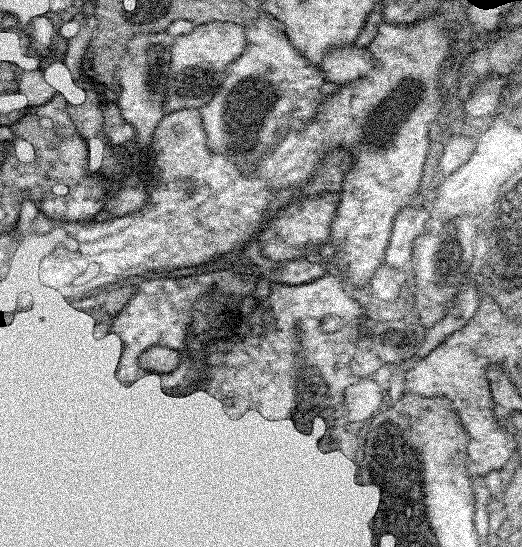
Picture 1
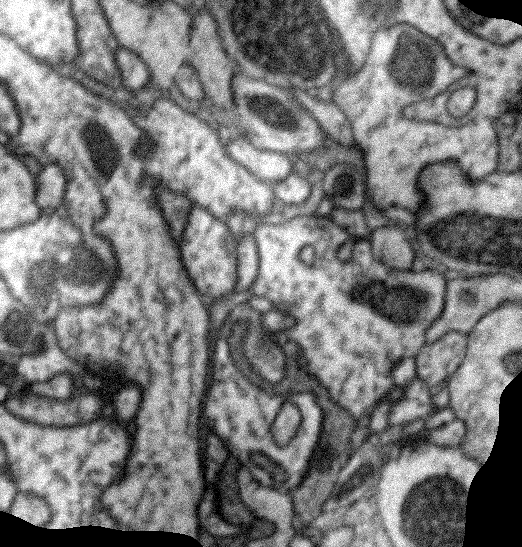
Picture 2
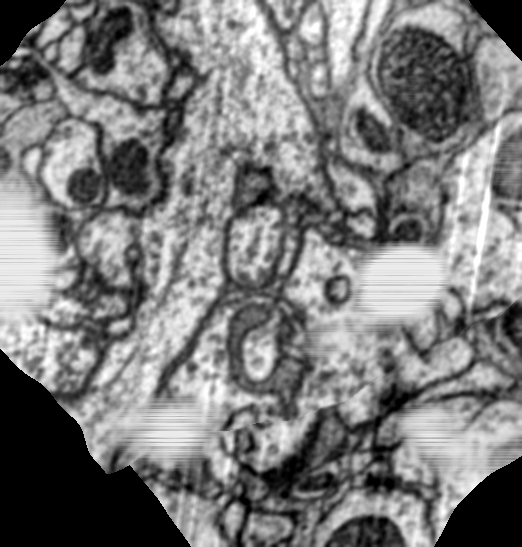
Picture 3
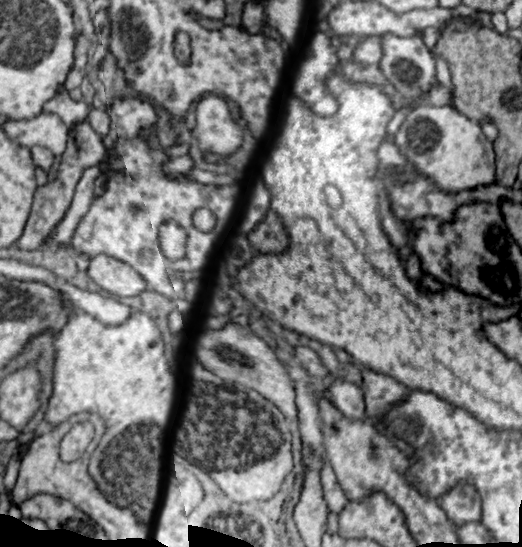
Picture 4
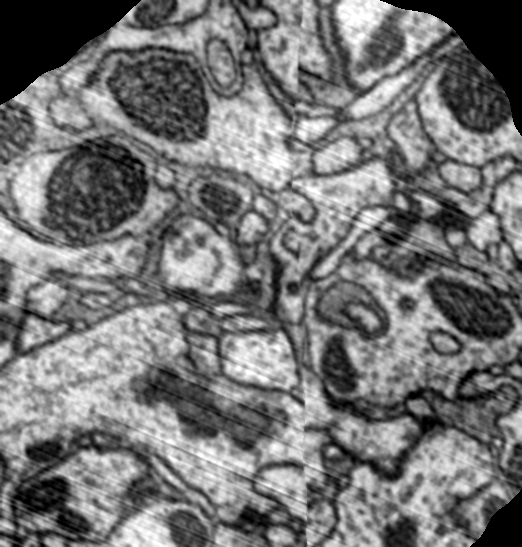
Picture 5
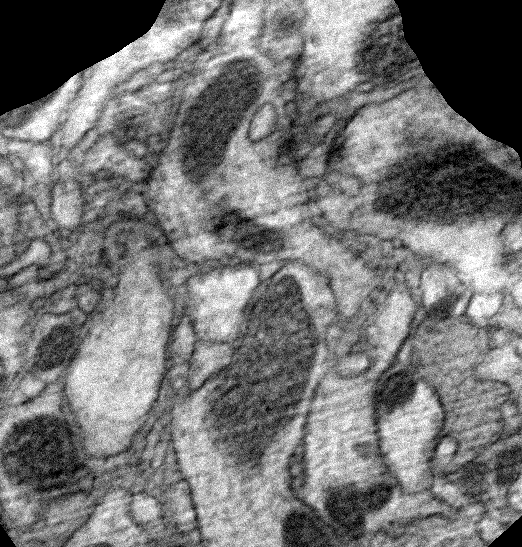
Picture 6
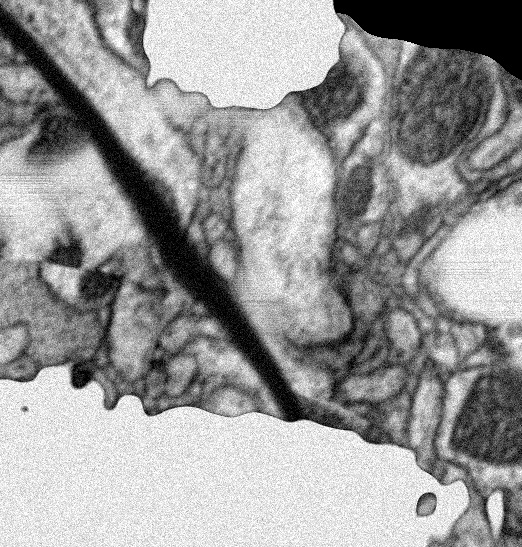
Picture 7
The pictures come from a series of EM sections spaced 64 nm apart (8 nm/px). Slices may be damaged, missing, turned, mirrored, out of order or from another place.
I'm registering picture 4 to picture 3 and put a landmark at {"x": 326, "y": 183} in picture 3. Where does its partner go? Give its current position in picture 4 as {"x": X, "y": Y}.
{"x": 226, "y": 284}

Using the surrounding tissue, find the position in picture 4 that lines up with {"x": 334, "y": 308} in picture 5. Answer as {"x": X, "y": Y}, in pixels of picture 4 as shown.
{"x": 227, "y": 150}

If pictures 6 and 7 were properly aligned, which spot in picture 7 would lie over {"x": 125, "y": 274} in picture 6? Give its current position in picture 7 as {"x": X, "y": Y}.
{"x": 316, "y": 290}

